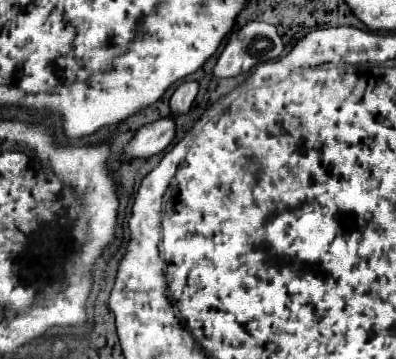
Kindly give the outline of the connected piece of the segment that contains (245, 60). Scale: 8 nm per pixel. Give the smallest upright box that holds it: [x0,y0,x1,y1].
[214,22,284,78]

